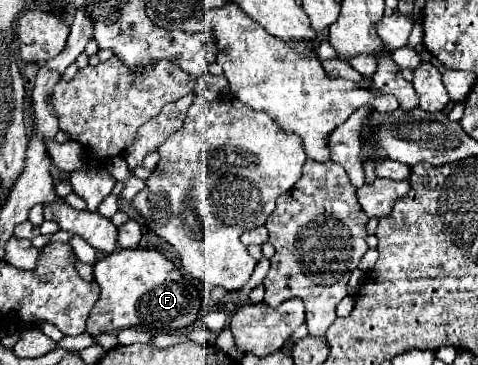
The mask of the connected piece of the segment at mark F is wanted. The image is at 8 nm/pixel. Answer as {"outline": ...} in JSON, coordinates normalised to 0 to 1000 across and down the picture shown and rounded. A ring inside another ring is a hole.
{"outline":[[[243,682],[197,721],[197,770],[209,781],[209,819],[197,830],[180,879],[180,907],[197,918],[293,890],[310,912],[385,901],[423,852],[414,786],[397,786],[368,726],[326,682]]]}

